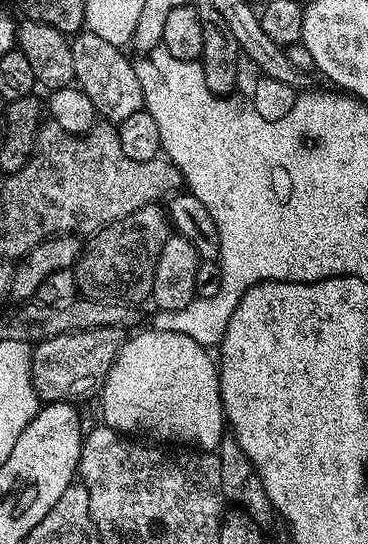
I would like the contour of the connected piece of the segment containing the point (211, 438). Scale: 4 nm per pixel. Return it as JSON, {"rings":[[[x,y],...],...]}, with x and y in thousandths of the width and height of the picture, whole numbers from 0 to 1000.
{"rings":[[[402,603],[399,612],[372,612],[364,619],[353,618],[340,632],[329,636],[323,653],[313,660],[313,667],[302,675],[302,682],[291,689],[283,708],[269,717],[269,732],[274,730],[274,768],[272,772],[296,787],[318,790],[323,796],[342,800],[383,800],[372,796],[397,796],[397,805],[438,811],[484,811],[484,820],[522,822],[535,829],[587,829],[601,820],[601,809],[617,800],[617,776],[611,770],[611,750],[601,739],[601,688],[595,684],[592,665],[584,662],[565,640],[541,631],[530,631],[530,623],[508,623],[508,616],[486,616],[465,608],[443,608],[440,605]]]}

